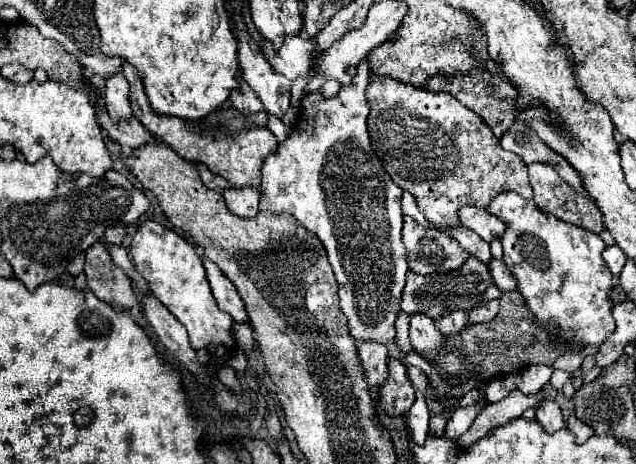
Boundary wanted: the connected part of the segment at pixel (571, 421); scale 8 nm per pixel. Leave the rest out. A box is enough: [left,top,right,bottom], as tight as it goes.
[566,417,594,439]

